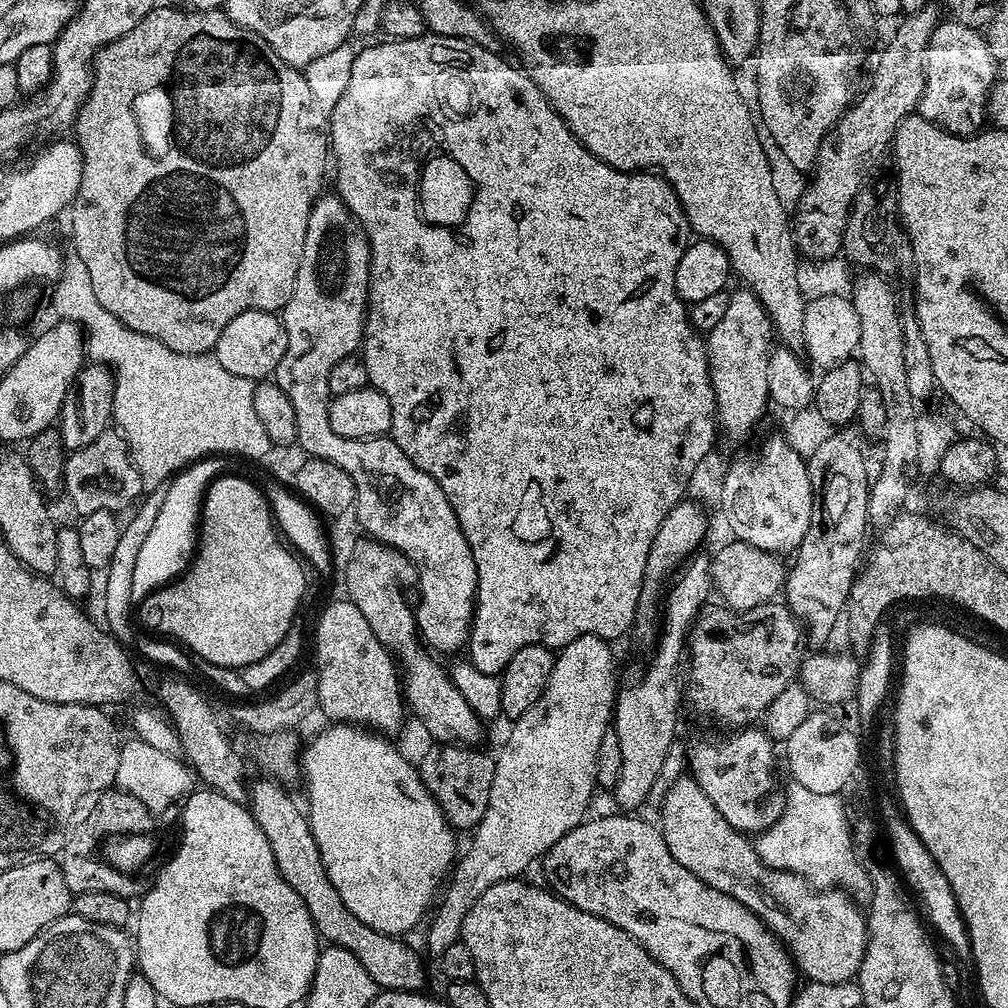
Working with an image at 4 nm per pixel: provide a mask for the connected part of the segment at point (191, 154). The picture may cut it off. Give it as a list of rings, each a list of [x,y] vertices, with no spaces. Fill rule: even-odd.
[[[157,6],[150,14],[146,14],[146,18],[142,18],[142,22],[138,22],[138,26],[134,26],[134,30],[130,34],[126,34],[100,49],[92,61],[92,85],[88,91],[88,97],[84,99],[84,104],[78,110],[74,121],[74,129],[76,128],[74,143],[79,146],[82,154],[82,182],[78,186],[78,194],[72,199],[70,205],[70,213],[72,212],[71,247],[85,264],[86,274],[90,274],[90,282],[94,285],[94,295],[98,298],[100,305],[106,310],[110,310],[110,314],[114,314],[114,318],[118,318],[123,324],[130,326],[130,330],[134,330],[138,334],[146,334],[178,354],[211,353],[218,342],[218,334],[222,334],[222,330],[226,330],[226,322],[230,322],[230,318],[238,318],[238,314],[242,314],[246,310],[275,313],[283,310],[286,302],[290,302],[290,294],[294,294],[294,278],[298,278],[298,262],[302,258],[302,246],[306,242],[306,222],[310,222],[310,210],[322,195],[320,187],[324,184],[324,171],[327,168],[329,171],[330,168],[330,137],[322,120],[320,124],[319,110],[321,111],[317,98],[310,90],[303,71],[290,67],[286,61],[278,58],[275,50],[261,36],[235,24],[228,17],[228,13],[220,8],[198,12],[187,8]]]

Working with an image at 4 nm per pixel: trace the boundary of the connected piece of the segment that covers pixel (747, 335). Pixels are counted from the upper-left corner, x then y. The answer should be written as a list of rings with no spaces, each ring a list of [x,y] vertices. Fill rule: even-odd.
[[[743,286],[737,289],[737,292],[731,293],[725,317],[718,321],[714,330],[706,333],[706,343],[719,431],[723,435],[725,432],[732,440],[744,440],[751,434],[752,427],[763,418],[764,411],[770,408],[767,368],[774,349],[774,333],[772,320],[762,302],[758,302],[750,289]]]

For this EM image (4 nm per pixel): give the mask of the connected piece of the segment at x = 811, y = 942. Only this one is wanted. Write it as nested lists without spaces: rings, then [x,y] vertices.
[[[684,774],[669,786],[664,805],[660,808],[658,827],[664,834],[670,854],[674,854],[674,858],[678,858],[678,862],[682,862],[690,874],[702,878],[706,886],[714,886],[714,890],[722,890],[722,894],[746,906],[746,910],[754,913],[780,939],[801,977],[808,976],[806,978],[814,983],[846,983],[859,973],[868,945],[868,922],[861,905],[840,888],[813,888],[798,874],[767,868],[757,854],[753,841],[745,833],[734,830],[734,826],[730,826],[730,822],[718,814],[714,802],[706,798],[702,786],[698,786],[691,775]]]

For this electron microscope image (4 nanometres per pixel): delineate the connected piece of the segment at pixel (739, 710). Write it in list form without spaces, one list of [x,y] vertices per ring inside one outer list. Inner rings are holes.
[[[773,602],[754,606],[754,610],[733,612],[727,607],[712,608],[705,606],[700,609],[692,629],[688,631],[686,641],[686,683],[682,692],[686,704],[696,712],[729,724],[729,729],[739,730],[755,725],[764,715],[764,711],[797,679],[800,671],[802,651],[802,625],[791,609],[784,602]]]

